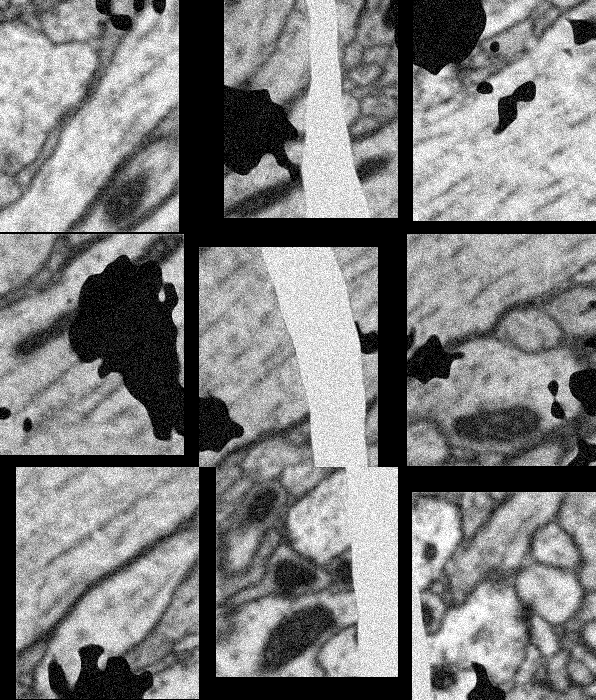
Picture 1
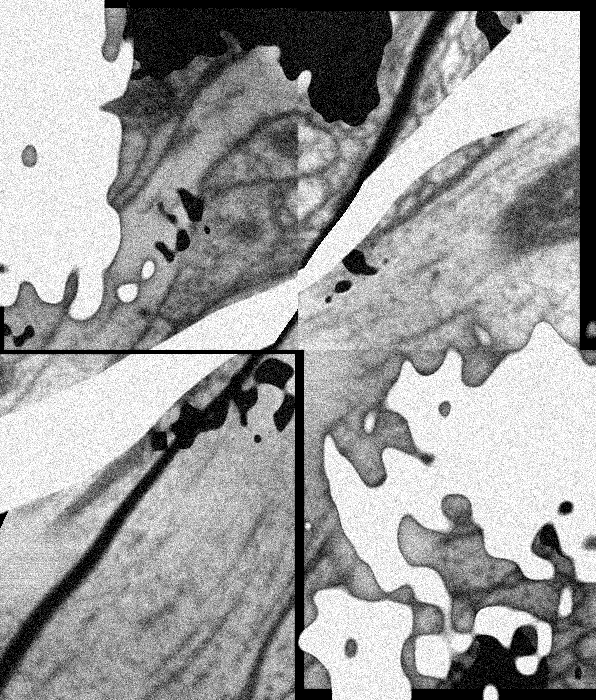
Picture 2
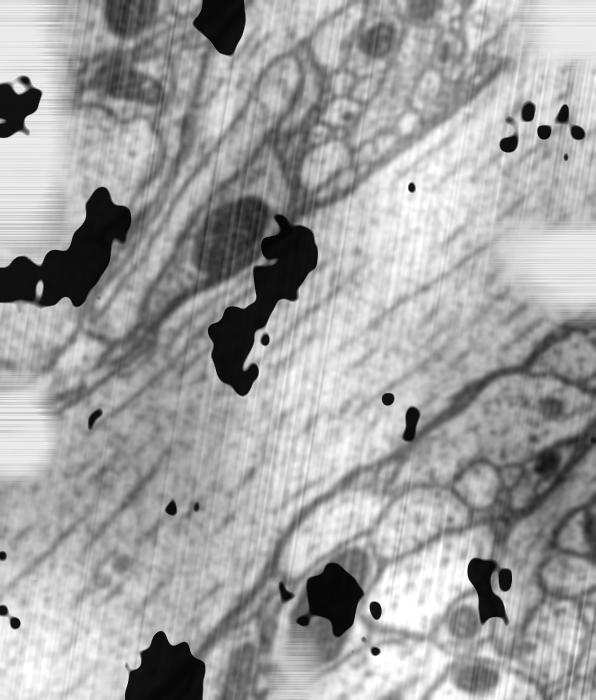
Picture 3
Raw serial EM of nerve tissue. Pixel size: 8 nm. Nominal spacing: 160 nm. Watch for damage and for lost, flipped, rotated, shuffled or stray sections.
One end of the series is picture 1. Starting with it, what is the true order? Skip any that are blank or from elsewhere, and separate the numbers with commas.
1, 3, 2

